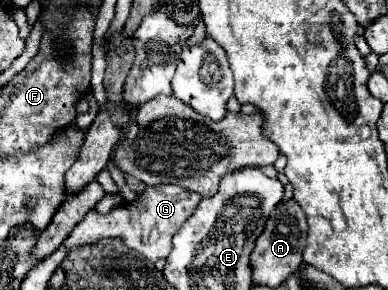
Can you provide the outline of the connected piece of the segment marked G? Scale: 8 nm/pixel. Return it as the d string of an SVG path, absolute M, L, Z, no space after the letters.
M177 184L151 186L151 188L145 188L145 192L141 192L131 204L117 206L109 214L99 214L97 210L91 210L75 226L63 245L69 250L75 246L93 244L101 238L121 238L121 240L125 240L125 244L129 248L147 256L151 262L157 262L159 258L169 256L173 234L179 232L183 222L191 216L191 212L199 204L199 200L201 200L201 196L197 192L185 190Z

